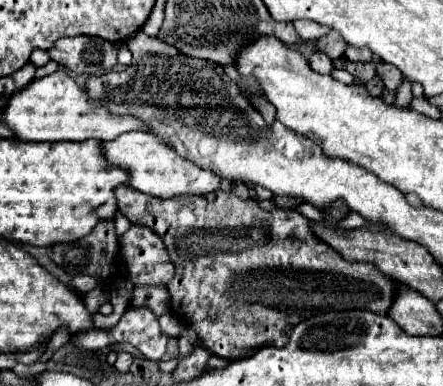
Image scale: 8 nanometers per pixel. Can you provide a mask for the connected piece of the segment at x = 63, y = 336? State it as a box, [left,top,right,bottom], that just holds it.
[39,329,70,362]

